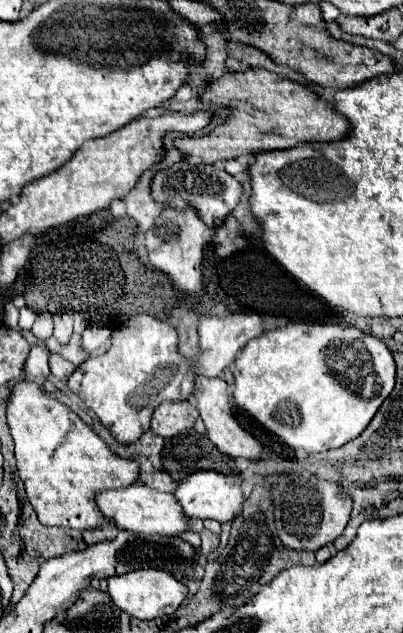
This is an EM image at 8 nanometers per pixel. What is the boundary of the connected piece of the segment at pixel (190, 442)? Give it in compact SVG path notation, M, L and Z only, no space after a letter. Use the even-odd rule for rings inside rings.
M194 430L166 440L162 450L162 466L176 482L198 470L216 470L228 474L232 464L234 460L222 454L206 434L198 434Z

